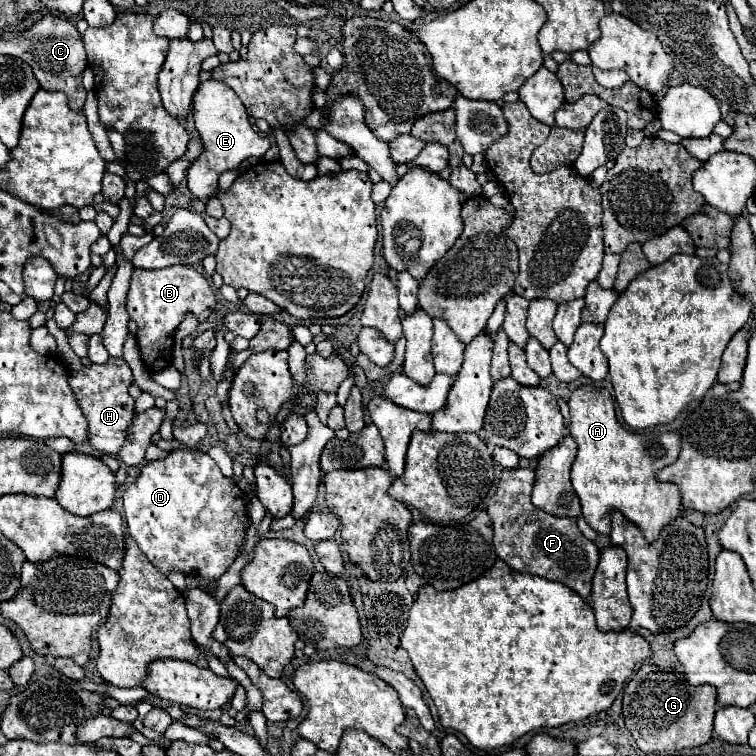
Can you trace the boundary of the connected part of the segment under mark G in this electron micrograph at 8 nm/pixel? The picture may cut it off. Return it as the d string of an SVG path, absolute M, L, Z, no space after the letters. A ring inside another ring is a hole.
M650 662L642 664L626 684L622 716L642 752L676 752L702 746L712 738L712 720L716 712L714 696L714 686L692 686L684 674Z

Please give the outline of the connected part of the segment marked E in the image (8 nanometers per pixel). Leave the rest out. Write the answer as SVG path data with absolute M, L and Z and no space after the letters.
M216 80L202 82L194 94L192 108L194 108L196 130L204 144L204 152L188 168L188 188L194 198L206 200L212 194L216 194L218 178L222 172L236 170L240 162L244 162L250 156L264 156L264 152L270 148L270 142L262 140L254 132L254 128L248 122L248 112L242 100L224 82L216 82Z

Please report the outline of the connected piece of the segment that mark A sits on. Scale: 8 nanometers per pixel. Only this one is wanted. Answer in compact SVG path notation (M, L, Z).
M592 384L576 388L570 398L568 398L568 408L570 408L570 424L568 432L578 444L578 456L572 464L572 486L580 498L582 504L582 514L586 522L600 534L610 534L610 510L620 510L630 522L634 522L644 536L652 542L660 534L660 528L668 524L668 520L674 520L680 514L680 490L674 484L668 482L658 482L654 478L656 470L662 470L664 466L672 464L682 446L680 432L630 432L626 430L614 414L614 402L612 396L606 388L598 388Z

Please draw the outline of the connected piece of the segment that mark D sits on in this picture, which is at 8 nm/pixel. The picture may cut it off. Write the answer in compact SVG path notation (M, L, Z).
M172 450L162 460L152 460L142 466L140 476L124 492L124 514L128 522L128 534L138 542L146 558L164 574L184 572L198 574L202 578L204 590L212 592L218 578L234 564L236 556L242 552L246 530L250 518L246 512L246 496L234 484L232 478L226 478L216 462L200 450Z

